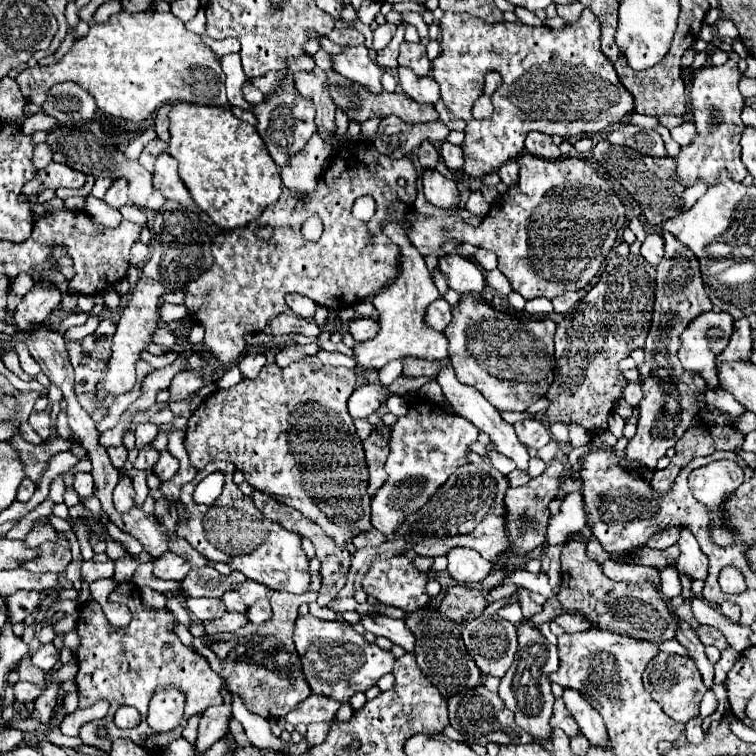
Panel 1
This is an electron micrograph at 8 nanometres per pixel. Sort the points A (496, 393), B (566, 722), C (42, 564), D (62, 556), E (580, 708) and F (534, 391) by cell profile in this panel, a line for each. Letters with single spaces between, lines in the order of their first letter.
A F
B
C D
E

